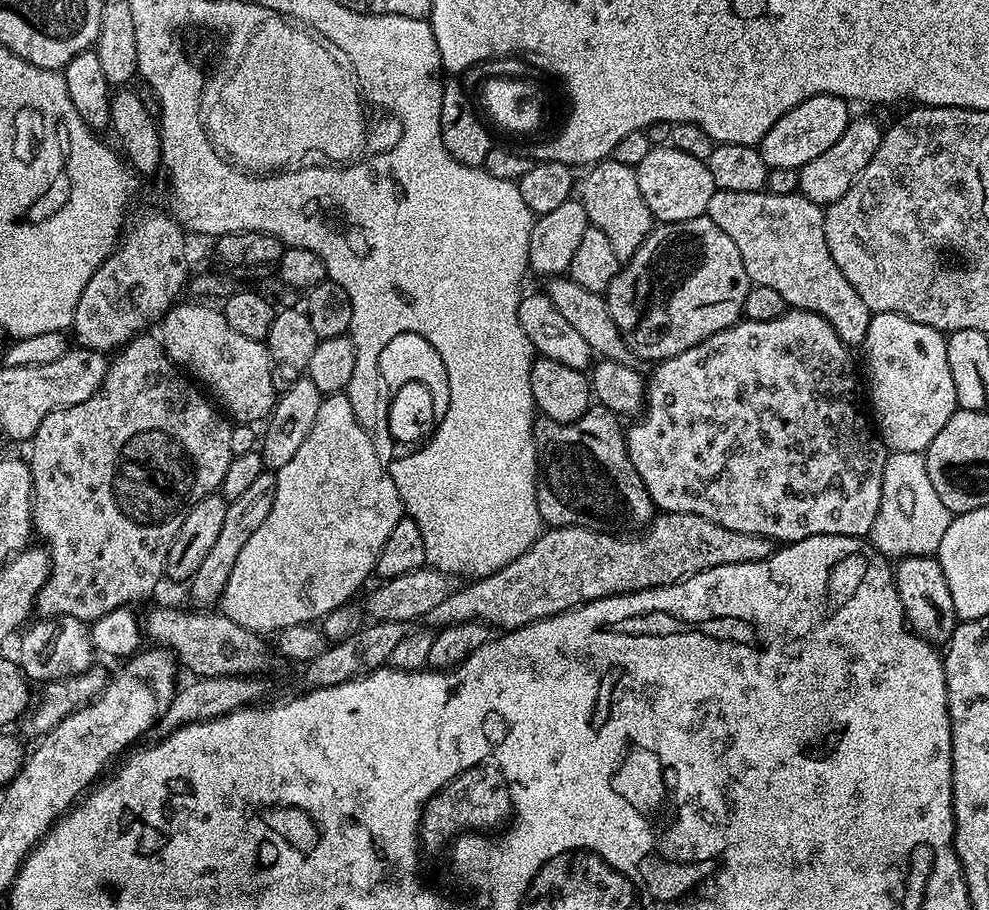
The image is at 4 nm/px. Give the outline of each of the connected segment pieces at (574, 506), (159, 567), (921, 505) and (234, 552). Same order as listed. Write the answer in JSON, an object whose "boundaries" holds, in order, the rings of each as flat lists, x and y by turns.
{"boundaries":[[[589,406,582,418,569,424,537,415,532,421,532,436,536,447,536,497,545,525,640,530,652,520,654,505,638,478,638,470,634,470,634,462,630,462,621,417,609,408]],[[148,335,133,336,111,357,106,378,93,396,86,398,86,402,78,402,74,406,66,406,46,414,46,418,42,418,42,426,38,426,31,438,32,457,27,457,26,463,32,471,32,527,35,535,44,539,43,547,52,557,48,581,36,595,34,605,41,617,69,616,91,622,102,618,102,614,110,614,110,610,132,606,135,600,146,599,159,586,160,580,165,579,166,554,170,550,170,542,174,542,174,534,178,534,178,526,182,526,186,514,190,514,199,500,213,495,219,489,222,478,226,478,226,466,230,466,233,458,230,450,232,424,221,415,217,405,173,364,159,339,155,335]],[[893,452,889,455,882,474,882,502,878,506,878,514,870,533,870,543,877,552,888,558,933,555,938,550,942,534,946,534,946,526,950,526,953,515,950,509,942,506,942,498,938,498,938,490,934,490,934,482,930,482,930,474,926,474,926,462,921,453]],[[266,470,258,474,258,478,254,478,254,483,244,493,238,494,238,498,228,501,222,531,214,541,214,546,210,546,206,558,202,558,202,566,198,566,198,570,187,585,188,592,196,603,193,605,212,606,219,601,226,588,226,582,230,580,230,570,234,570,234,562,238,562,238,554,242,554,242,546,246,546,246,542,250,542,250,534,254,534,254,530,258,530,258,526,266,522,266,514,270,514,270,506,274,506,275,489,276,472]]]}

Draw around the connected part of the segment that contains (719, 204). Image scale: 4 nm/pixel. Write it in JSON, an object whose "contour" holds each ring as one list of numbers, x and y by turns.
{"contour":[[767,190,758,192,722,192,717,191,710,198,710,206,706,215,712,219,738,246,738,254,742,254,742,266,746,266,746,274,752,284,770,286,782,294,785,305,802,308,807,312,818,314,834,326,838,338,849,346,863,345,866,334,870,330,873,313,868,311,866,302,858,298,858,290,846,282,846,274,838,270,838,262,830,258,830,246,826,246,826,230,824,229,824,208,815,204,796,192,790,194,774,194]]}

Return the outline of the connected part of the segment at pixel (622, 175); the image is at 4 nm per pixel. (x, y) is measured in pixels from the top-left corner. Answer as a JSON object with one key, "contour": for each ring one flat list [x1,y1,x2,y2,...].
{"contour":[[616,159,600,160,585,171,588,173,584,181,578,184,578,199,586,210,589,225,602,230,614,254,618,254,621,262,626,262,651,234,654,217,650,206,646,206,646,198,642,198,642,190,638,190,635,167]]}

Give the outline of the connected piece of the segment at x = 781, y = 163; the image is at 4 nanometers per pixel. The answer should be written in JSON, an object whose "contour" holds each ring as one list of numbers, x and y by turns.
{"contour":[[840,96,806,98,806,102,782,114,782,118,778,118,778,122,774,122,770,130,766,130,758,145,762,162,766,162,769,170,774,168,798,170,803,164,810,162,810,158,818,158,818,154,830,150,830,146,834,146,834,142,838,142,838,138,842,138,842,134,848,129,850,119,848,108,850,108,849,101,843,100]]}

